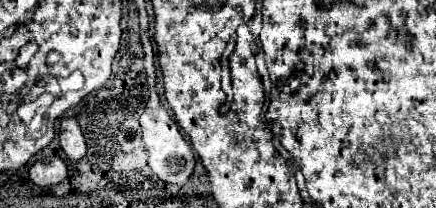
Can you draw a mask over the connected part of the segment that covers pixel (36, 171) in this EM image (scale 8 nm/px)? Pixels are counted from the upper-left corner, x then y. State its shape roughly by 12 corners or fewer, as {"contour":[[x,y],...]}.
{"contour":[[53,155],[29,167],[29,179],[51,187],[67,177],[67,163]]}

